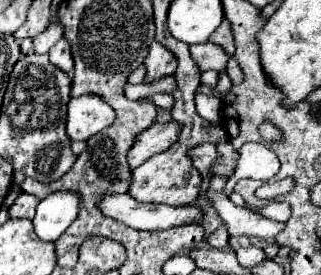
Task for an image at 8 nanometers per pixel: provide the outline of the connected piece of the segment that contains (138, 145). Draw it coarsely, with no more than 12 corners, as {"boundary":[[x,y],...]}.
{"boundary":[[155,123],[129,149],[129,169],[169,149],[181,127]]}

